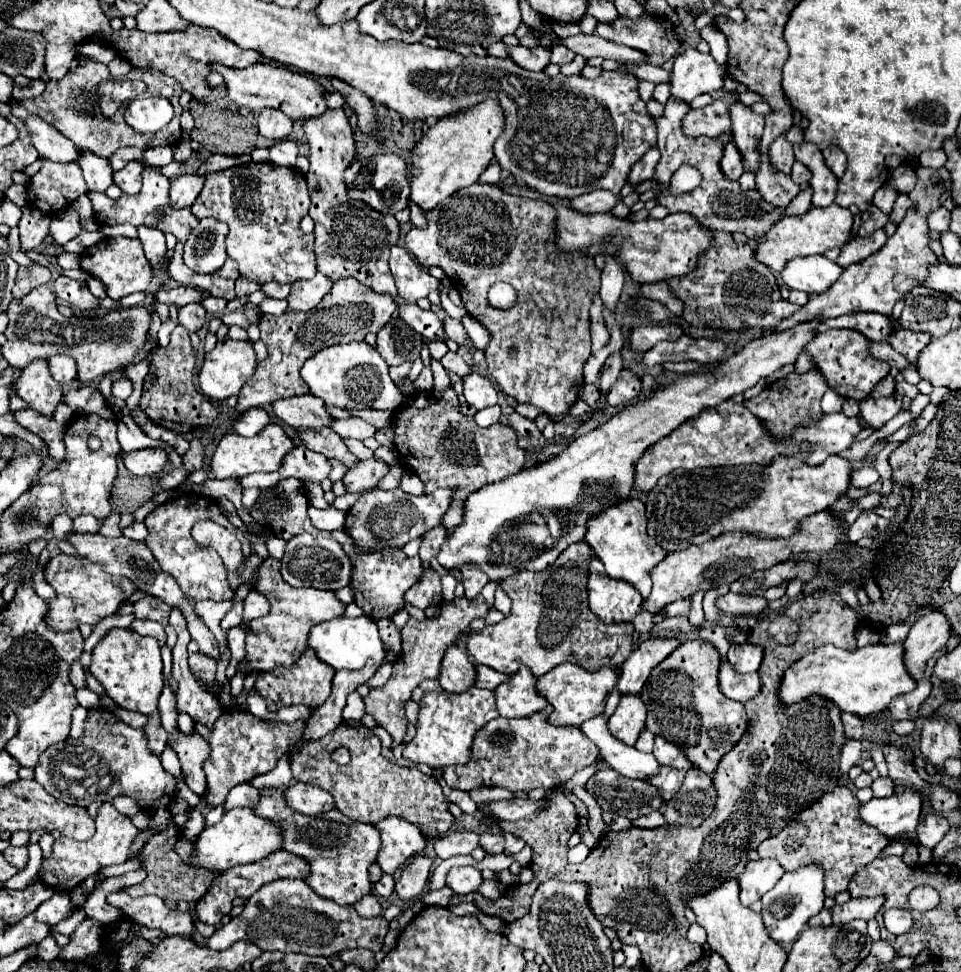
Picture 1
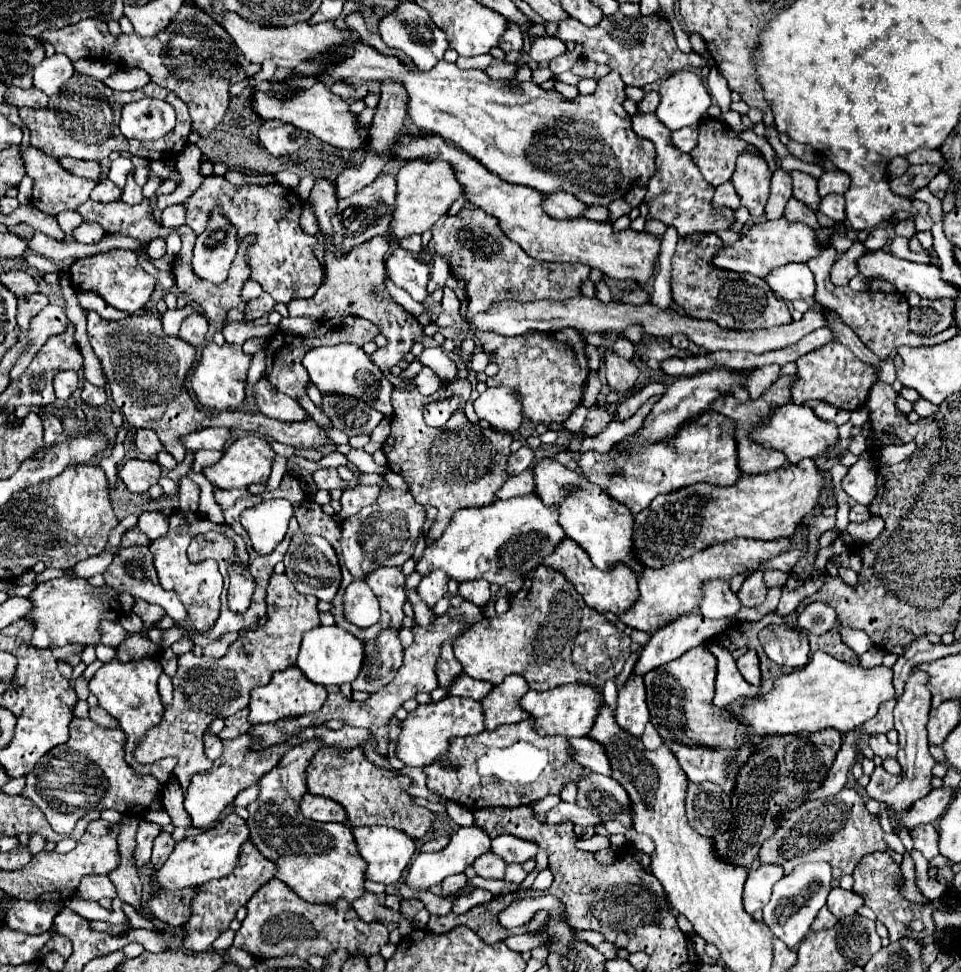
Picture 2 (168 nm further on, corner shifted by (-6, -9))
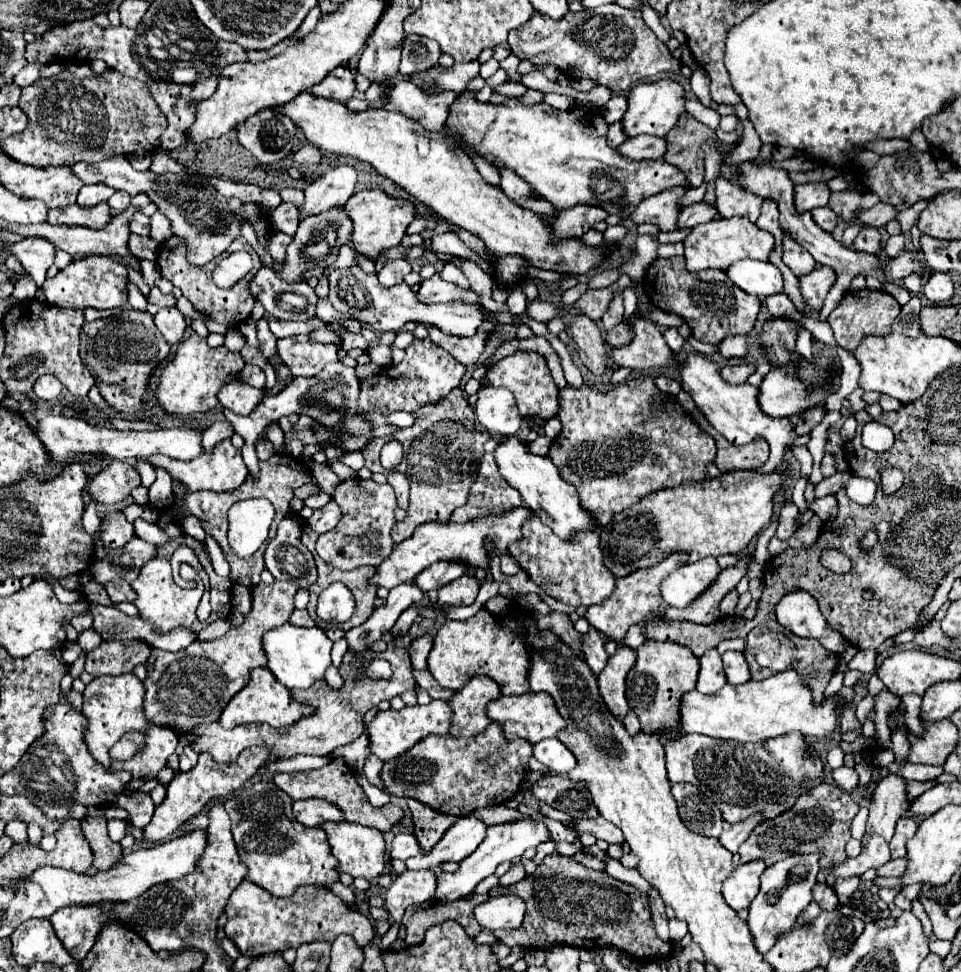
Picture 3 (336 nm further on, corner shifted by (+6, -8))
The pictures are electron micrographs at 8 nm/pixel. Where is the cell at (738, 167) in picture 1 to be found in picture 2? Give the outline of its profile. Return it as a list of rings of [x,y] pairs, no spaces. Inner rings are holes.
[[[726,182],[716,188],[716,192],[712,196],[712,204],[714,204],[714,208],[732,208],[732,210],[736,210],[740,206],[740,198],[734,192],[732,182]]]

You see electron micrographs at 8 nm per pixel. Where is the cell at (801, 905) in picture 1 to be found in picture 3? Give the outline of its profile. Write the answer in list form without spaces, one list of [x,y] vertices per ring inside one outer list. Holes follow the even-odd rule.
[[[794,855],[790,859],[782,859],[770,865],[762,873],[760,893],[750,903],[750,915],[746,919],[750,931],[754,933],[756,947],[760,953],[768,953],[778,941],[778,937],[790,931],[798,915],[810,905],[816,875],[818,875],[818,855]]]

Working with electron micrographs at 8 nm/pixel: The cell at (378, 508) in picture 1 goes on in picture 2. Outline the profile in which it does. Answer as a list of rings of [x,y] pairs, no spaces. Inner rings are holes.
[[[380,488],[380,496],[374,504],[362,508],[356,516],[344,520],[340,526],[340,548],[344,556],[344,566],[356,580],[362,580],[368,572],[380,566],[402,566],[414,556],[414,546],[418,542],[422,524],[424,508],[412,498],[410,492],[402,492],[396,488]]]

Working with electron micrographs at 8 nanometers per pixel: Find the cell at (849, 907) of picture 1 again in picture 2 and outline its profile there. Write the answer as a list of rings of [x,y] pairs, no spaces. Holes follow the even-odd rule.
[[[832,888],[832,892],[828,894],[828,910],[836,916],[836,918],[844,918],[844,916],[852,916],[856,914],[856,908],[862,906],[864,900],[860,896],[856,896],[854,892],[842,890],[842,888]]]

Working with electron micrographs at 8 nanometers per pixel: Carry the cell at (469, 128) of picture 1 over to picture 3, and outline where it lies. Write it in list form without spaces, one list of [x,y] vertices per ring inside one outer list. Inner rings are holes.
[[[364,189],[364,191],[354,193],[346,203],[346,211],[348,211],[350,219],[354,221],[354,231],[352,231],[354,247],[358,253],[362,253],[370,259],[374,259],[384,249],[400,245],[400,241],[406,235],[406,227],[416,217],[414,201],[402,199],[402,197],[392,197],[382,189]]]

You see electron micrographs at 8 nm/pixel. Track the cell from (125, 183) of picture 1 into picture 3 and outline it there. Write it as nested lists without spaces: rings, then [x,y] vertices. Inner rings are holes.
[[[116,191],[116,193],[112,195],[112,199],[108,201],[108,205],[110,205],[110,209],[112,209],[114,213],[122,213],[122,211],[126,211],[126,207],[130,205],[130,195],[126,195],[126,191]]]

